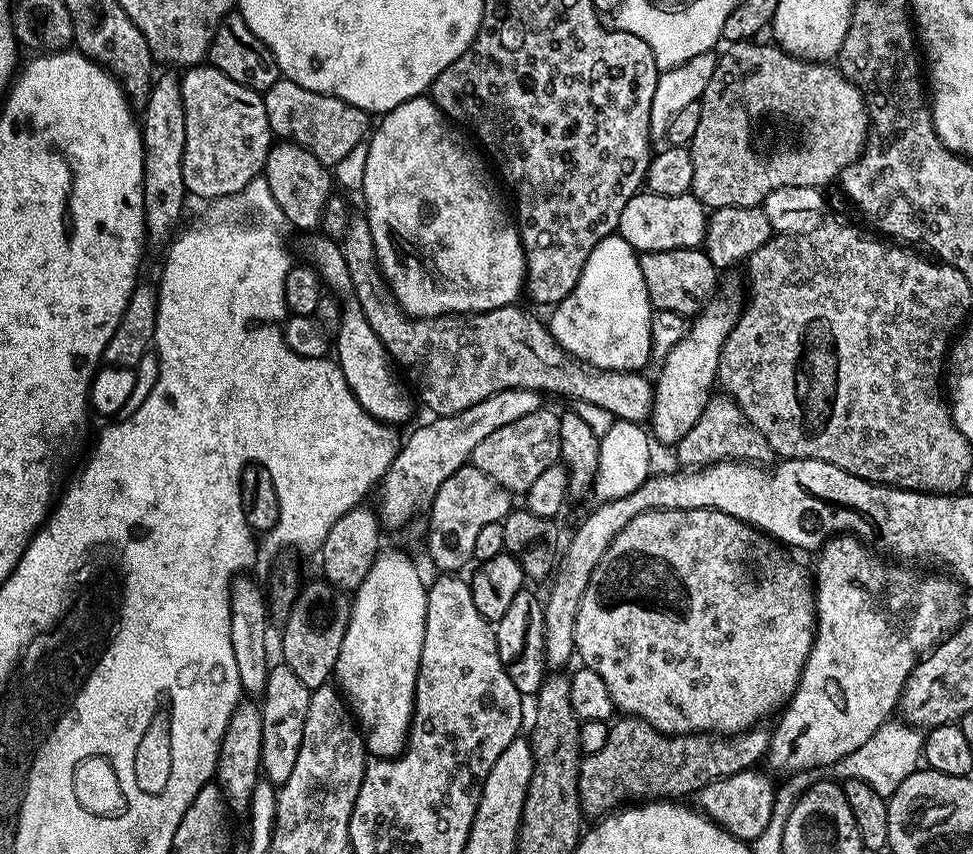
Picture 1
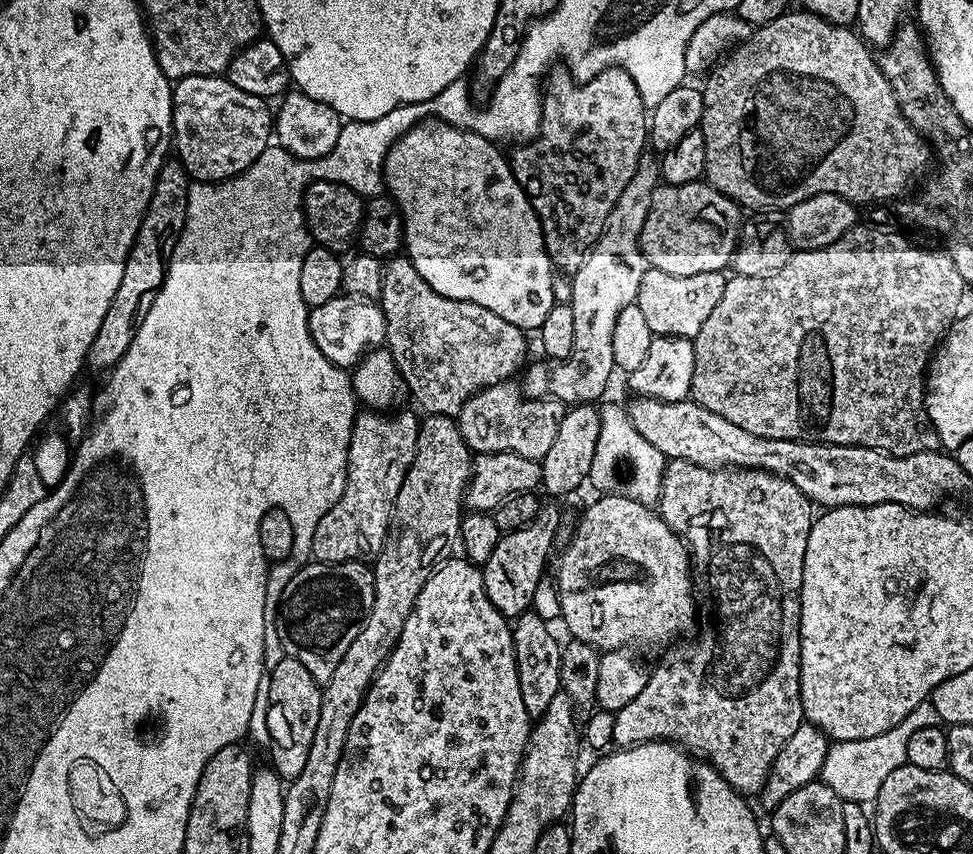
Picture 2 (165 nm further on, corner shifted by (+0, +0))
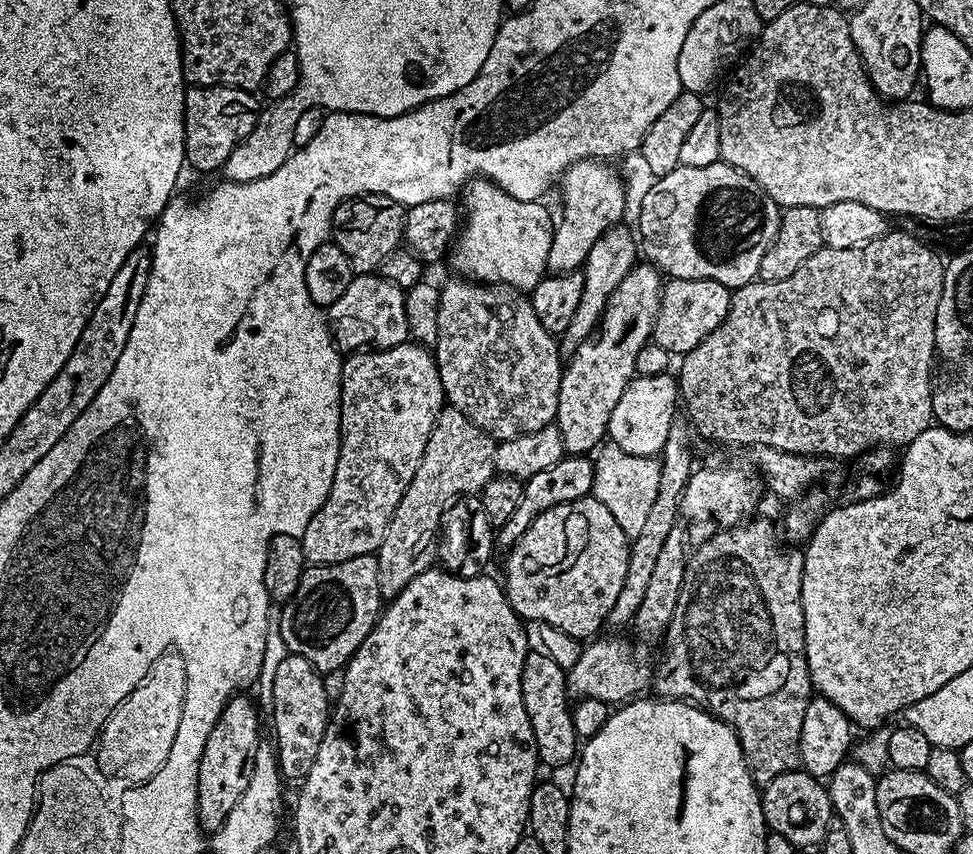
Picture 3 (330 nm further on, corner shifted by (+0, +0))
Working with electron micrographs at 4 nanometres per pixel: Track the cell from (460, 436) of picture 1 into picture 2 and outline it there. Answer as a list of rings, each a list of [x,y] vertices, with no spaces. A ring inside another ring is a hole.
[[[651,155],[640,157],[630,182],[626,182],[626,190],[622,190],[618,202],[614,202],[614,210],[610,210],[610,218],[606,218],[602,234],[584,253],[582,266],[571,273],[574,344],[569,356],[565,360],[551,361],[548,376],[540,376],[540,368],[536,364],[529,363],[523,369],[522,391],[530,400],[561,400],[566,406],[595,405],[604,396],[602,394],[608,388],[612,372],[617,371],[612,345],[614,326],[618,322],[618,314],[622,314],[626,306],[635,304],[638,282],[642,282],[642,274],[650,267],[640,248],[640,235],[658,187],[658,160]]]

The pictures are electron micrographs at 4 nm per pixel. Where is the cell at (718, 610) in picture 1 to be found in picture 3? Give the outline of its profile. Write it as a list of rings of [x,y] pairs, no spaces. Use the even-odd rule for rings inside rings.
[[[591,494],[578,498],[574,502],[566,502],[554,506],[550,510],[546,510],[541,516],[536,516],[534,522],[526,530],[526,534],[522,534],[522,538],[518,538],[518,542],[513,544],[508,556],[504,560],[504,576],[502,575],[502,587],[508,596],[510,606],[520,617],[521,621],[529,622],[528,620],[536,620],[537,625],[549,624],[558,630],[562,630],[566,634],[570,634],[576,640],[581,642],[587,641],[589,638],[595,637],[596,632],[601,627],[605,627],[608,615],[610,614],[610,606],[614,606],[615,600],[618,599],[618,594],[622,590],[622,582],[626,578],[626,570],[628,569],[628,550],[630,547],[630,537],[626,535],[618,521],[610,510],[602,504],[602,502],[595,499]]]

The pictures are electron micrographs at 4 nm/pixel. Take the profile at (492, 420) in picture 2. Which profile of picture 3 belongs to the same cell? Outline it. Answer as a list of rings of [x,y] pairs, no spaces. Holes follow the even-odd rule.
[[[467,278],[452,279],[456,280],[448,280],[440,288],[438,330],[436,331],[434,345],[434,355],[438,366],[438,374],[442,378],[445,401],[451,407],[462,410],[462,414],[466,414],[466,418],[470,418],[470,422],[474,422],[474,426],[478,426],[486,434],[490,434],[492,439],[497,442],[518,438],[522,434],[534,434],[538,430],[545,428],[547,424],[553,423],[558,410],[558,390],[560,389],[560,377],[562,375],[562,360],[560,364],[562,348],[557,337],[548,333],[546,328],[542,326],[542,322],[538,322],[538,314],[534,314],[531,299],[525,293],[519,292],[517,288],[511,288],[505,284],[482,284]]]

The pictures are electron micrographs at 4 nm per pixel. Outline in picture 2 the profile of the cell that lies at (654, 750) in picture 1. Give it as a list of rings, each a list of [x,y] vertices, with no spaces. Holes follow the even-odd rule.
[[[668,460],[662,478],[658,515],[688,546],[694,569],[694,588],[702,601],[703,616],[705,612],[704,624],[708,628],[701,630],[700,637],[693,644],[671,647],[668,650],[670,652],[661,658],[656,669],[651,669],[646,686],[642,686],[641,692],[627,706],[622,706],[622,710],[615,712],[612,743],[620,748],[630,748],[633,744],[645,744],[651,740],[666,740],[678,744],[691,755],[711,764],[722,779],[741,796],[759,797],[772,769],[774,758],[778,758],[778,750],[782,750],[782,746],[790,742],[794,730],[798,730],[798,726],[805,723],[800,693],[800,591],[806,542],[810,538],[814,519],[814,505],[806,498],[806,494],[802,494],[802,490],[798,490],[798,486],[794,486],[794,482],[775,476],[772,472],[764,472],[760,468],[704,468],[701,464],[686,460]]]

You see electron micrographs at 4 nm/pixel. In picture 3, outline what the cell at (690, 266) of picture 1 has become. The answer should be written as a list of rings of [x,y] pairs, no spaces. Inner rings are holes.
[[[668,278],[660,290],[660,305],[656,321],[652,327],[651,343],[662,346],[673,357],[683,357],[684,353],[694,350],[698,342],[710,335],[726,318],[730,310],[732,292],[722,282],[706,278]]]

